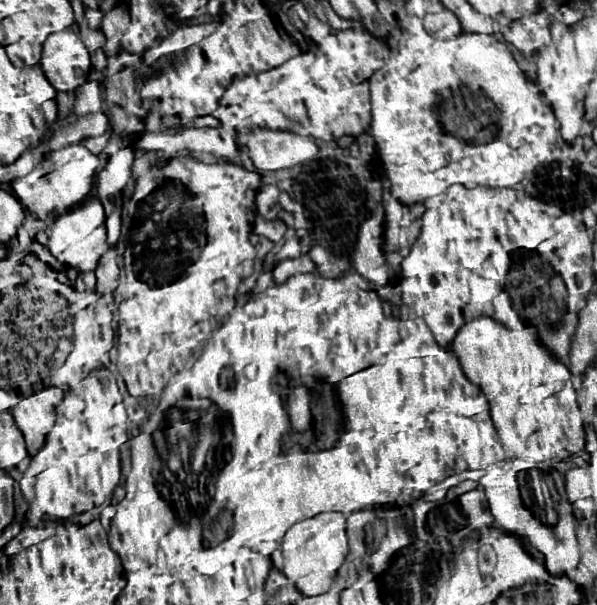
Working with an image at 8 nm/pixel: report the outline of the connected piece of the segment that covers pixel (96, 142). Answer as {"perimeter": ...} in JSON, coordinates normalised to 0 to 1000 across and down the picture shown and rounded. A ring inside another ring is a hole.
{"perimeter":[[[181,213],[181,217],[174,223],[166,226],[144,228],[141,230],[141,233],[137,233],[137,236],[151,251],[157,253],[159,256],[164,256],[181,240],[184,221],[186,213]]]}

